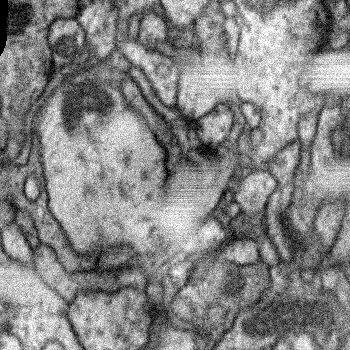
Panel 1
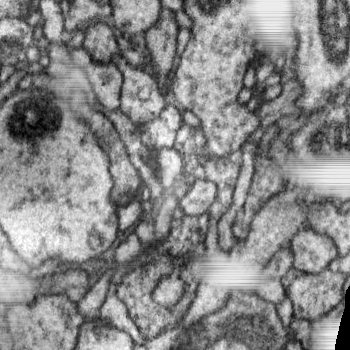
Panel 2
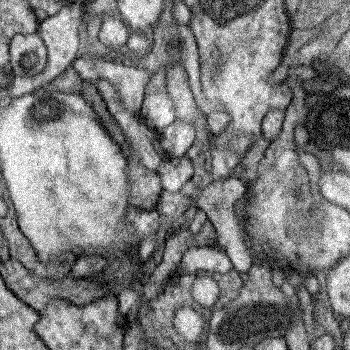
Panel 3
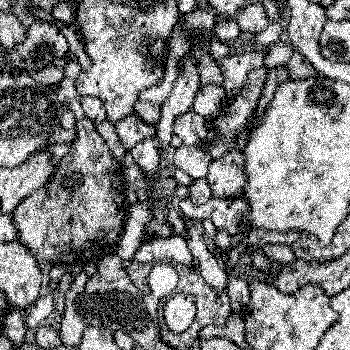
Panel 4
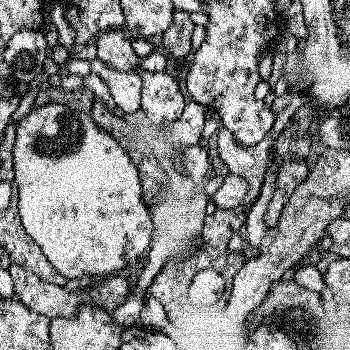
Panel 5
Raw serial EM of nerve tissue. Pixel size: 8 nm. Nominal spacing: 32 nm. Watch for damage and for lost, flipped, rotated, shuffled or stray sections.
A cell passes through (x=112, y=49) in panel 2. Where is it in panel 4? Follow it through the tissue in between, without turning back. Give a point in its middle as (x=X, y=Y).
(x=252, y=20)

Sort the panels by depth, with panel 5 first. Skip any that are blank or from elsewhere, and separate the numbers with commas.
5, 2, 1, 3, 4

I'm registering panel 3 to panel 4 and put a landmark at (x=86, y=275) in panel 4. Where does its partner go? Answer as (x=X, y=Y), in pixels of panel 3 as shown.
(x=282, y=286)

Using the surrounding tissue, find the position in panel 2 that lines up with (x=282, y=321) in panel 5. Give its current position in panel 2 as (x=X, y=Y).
(x=241, y=330)

